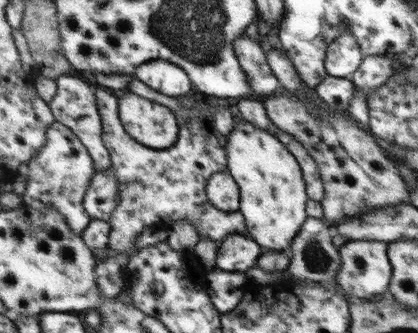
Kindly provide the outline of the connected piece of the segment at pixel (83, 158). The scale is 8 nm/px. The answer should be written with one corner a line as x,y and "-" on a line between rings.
56,121
48,132
48,144
28,162
30,180
24,203
37,210
56,208
60,210
76,233
84,236
93,222
88,213
86,200
92,181
96,176
96,163
87,144
63,122

